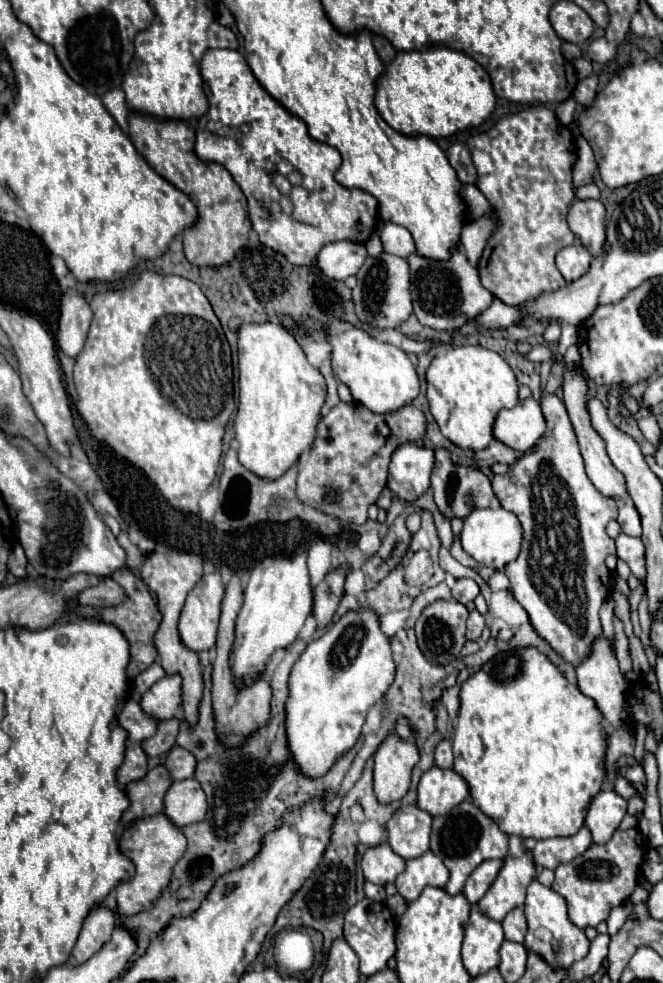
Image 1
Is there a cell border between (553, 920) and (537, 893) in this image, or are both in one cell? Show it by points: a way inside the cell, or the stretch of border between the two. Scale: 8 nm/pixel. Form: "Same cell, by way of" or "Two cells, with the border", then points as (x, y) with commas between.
Same cell, by way of (553, 905)

